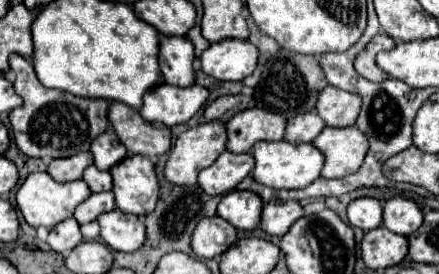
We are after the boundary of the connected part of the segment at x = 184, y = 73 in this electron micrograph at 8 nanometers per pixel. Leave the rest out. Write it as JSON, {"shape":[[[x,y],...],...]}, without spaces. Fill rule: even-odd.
{"shape":[[[161,36],[159,68],[167,84],[187,88],[195,84],[193,44],[185,36]]]}

